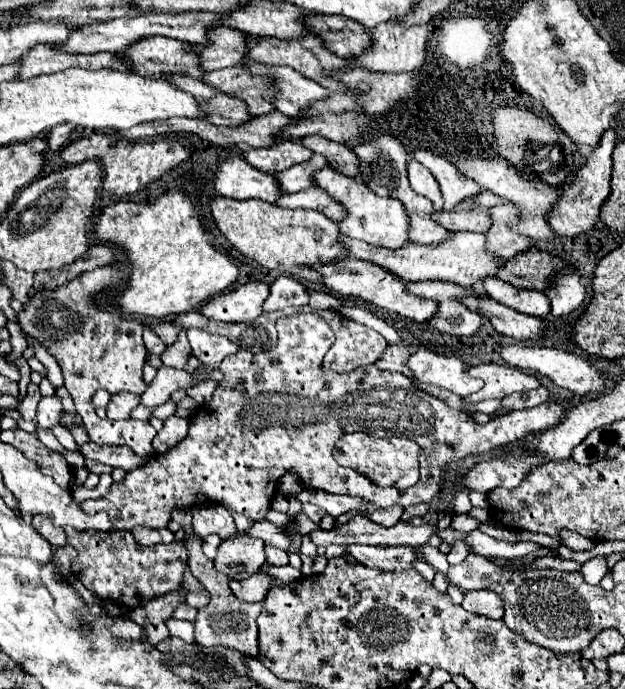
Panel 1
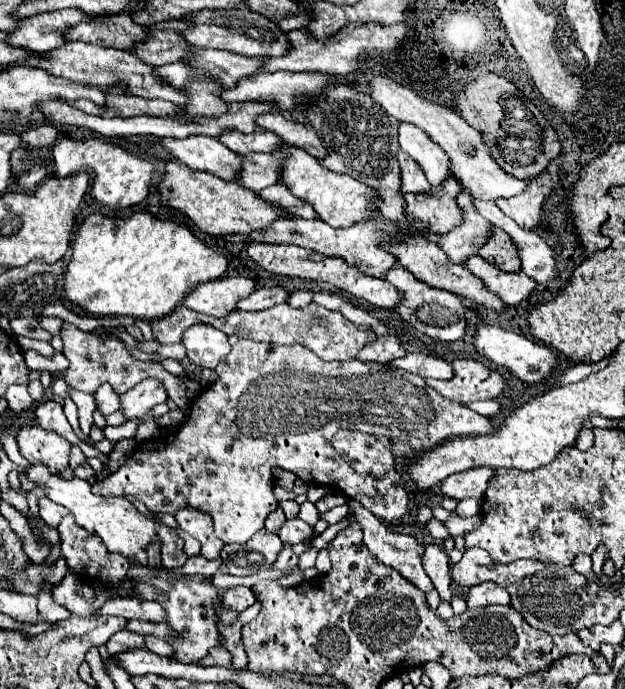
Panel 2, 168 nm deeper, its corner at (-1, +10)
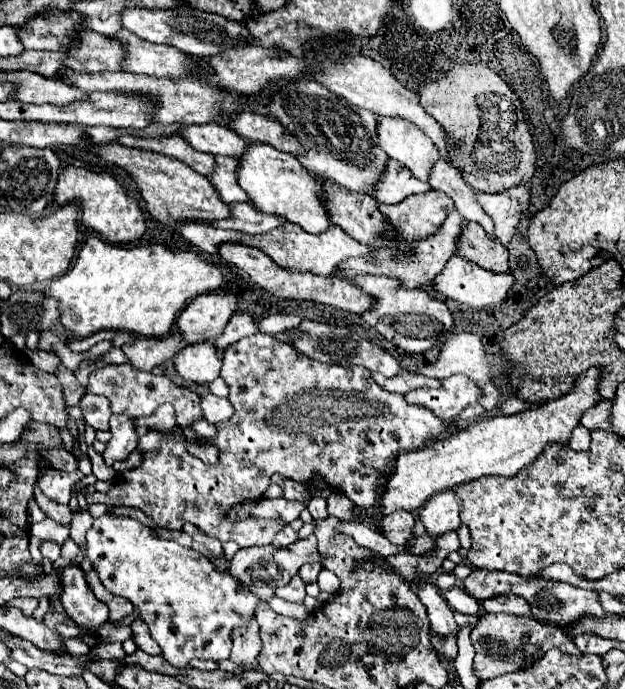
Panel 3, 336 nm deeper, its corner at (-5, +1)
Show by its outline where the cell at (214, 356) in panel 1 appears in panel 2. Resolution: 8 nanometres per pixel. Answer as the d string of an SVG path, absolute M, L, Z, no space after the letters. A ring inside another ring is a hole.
M193 325L183 333L181 343L187 349L187 357L207 369L215 369L217 363L231 351L227 335L209 325Z

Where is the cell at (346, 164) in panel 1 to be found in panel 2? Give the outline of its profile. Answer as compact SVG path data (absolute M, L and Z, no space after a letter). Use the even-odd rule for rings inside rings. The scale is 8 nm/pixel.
M263 113L255 119L255 123L261 129L279 135L283 139L283 143L307 151L315 159L325 157L325 147L323 147L321 139L313 133L311 127L307 127L303 123L297 123L293 119L285 119L285 115L281 115L281 113Z

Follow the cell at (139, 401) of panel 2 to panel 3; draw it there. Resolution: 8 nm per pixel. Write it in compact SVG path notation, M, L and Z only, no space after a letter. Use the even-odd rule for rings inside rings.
M113 414L109 424L111 424L113 438L107 444L107 450L103 452L103 458L105 458L107 466L111 466L117 460L127 458L139 444L137 426L135 426L133 418L129 418L125 414Z

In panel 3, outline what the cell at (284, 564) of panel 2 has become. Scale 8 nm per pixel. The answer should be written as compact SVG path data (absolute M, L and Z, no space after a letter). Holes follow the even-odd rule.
M295 574L291 578L291 582L285 584L283 588L277 588L275 594L281 596L283 600L289 600L289 602L303 602L303 598L305 598L305 582L301 580L299 574Z

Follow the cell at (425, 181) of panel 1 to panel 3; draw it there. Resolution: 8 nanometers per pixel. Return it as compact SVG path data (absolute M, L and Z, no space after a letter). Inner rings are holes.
M391 162L385 168L385 178L375 186L375 200L379 204L397 204L413 194L425 194L429 190L427 182L417 180L407 166L401 166L399 162Z

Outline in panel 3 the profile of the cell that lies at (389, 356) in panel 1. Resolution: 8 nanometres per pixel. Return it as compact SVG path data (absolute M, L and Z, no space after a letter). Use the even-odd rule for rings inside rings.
M303 320L299 328L305 334L299 336L299 338L293 338L295 350L299 350L301 354L311 356L319 362L341 364L341 366L363 366L363 368L369 368L371 372L381 372L383 376L395 376L401 370L401 364L393 354L389 354L381 346L361 338L351 328L343 328L343 326L337 326L337 324L321 324L321 322L313 322L313 320Z

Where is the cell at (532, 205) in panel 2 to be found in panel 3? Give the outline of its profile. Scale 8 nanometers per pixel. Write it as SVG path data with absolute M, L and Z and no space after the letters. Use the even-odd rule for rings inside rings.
M519 184L507 192L501 194L479 194L479 202L483 210L495 220L497 238L501 244L509 244L517 232L521 214L529 208L531 192L525 184Z

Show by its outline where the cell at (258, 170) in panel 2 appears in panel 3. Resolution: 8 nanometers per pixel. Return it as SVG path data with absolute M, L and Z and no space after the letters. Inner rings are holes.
M215 156L217 170L211 176L213 186L219 190L221 200L227 204L237 204L237 202L249 202L249 196L237 182L237 170L239 170L239 160L229 158L229 156Z

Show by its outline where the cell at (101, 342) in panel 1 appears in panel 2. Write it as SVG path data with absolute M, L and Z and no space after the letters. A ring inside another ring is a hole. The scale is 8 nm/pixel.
M65 323L63 325L63 353L69 359L69 369L63 375L67 385L73 389L79 389L83 393L95 393L99 385L109 383L115 391L129 391L131 387L135 387L137 383L141 383L143 379L157 379L163 383L163 387L167 389L167 397L171 401L177 401L179 409L189 409L191 405L191 397L187 393L187 387L183 385L181 377L177 379L175 375L171 375L169 371L165 371L161 367L161 363L149 363L149 361L137 361L131 357L131 353L123 347L123 341L117 339L115 335L93 335L93 333L83 333L79 331L75 325Z

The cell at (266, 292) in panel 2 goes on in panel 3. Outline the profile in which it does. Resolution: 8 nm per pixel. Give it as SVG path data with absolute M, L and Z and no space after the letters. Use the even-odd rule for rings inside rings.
M249 312L235 314L235 316L227 322L223 334L215 338L215 346L217 346L219 350L225 350L229 344L233 344L233 342L237 342L237 340L241 340L241 338L245 338L245 336L251 336L251 334L255 334L255 332L259 332L259 326L257 326L257 318L255 318L253 314L249 314Z

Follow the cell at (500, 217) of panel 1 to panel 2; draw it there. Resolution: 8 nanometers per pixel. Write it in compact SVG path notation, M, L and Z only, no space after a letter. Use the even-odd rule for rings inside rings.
M459 193L457 195L457 205L463 213L463 223L451 229L447 235L441 235L437 239L437 245L445 251L449 261L453 263L463 263L467 257L475 255L477 249L485 243L491 231L491 223L485 221L475 207L471 205L469 193Z

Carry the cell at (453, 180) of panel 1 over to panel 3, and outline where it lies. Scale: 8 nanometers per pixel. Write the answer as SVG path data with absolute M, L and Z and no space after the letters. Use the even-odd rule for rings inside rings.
M385 118L379 122L379 146L389 158L399 160L419 180L429 182L433 164L439 160L437 146L417 126L401 118Z

